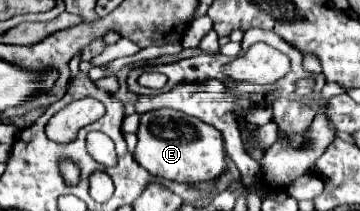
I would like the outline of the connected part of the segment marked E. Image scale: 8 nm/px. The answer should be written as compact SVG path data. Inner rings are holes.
M160 109L140 115L136 161L150 173L168 181L200 185L210 183L228 171L224 139L212 125L174 109Z

